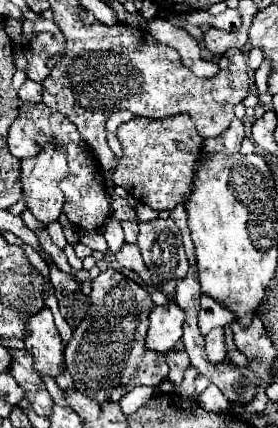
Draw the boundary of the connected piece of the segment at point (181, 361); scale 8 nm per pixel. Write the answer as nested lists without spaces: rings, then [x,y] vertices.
[[[170,351],[166,353],[166,361],[170,365],[170,373],[168,373],[168,379],[174,381],[176,385],[182,383],[184,379],[184,371],[190,367],[190,357],[186,355],[186,351]]]

